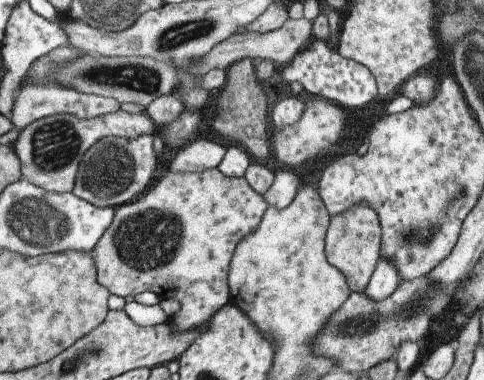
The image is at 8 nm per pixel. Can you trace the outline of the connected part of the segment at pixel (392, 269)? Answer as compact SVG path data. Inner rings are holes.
M381 256L368 282L368 287L363 293L367 293L372 299L380 301L388 297L401 281L402 278L394 260Z

